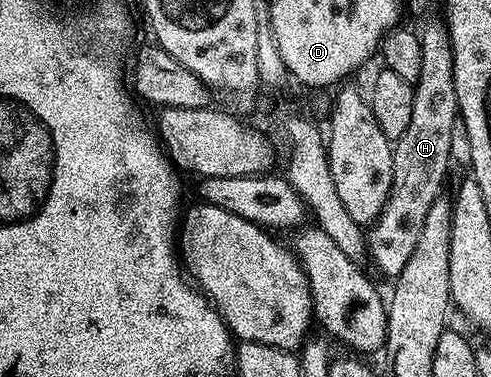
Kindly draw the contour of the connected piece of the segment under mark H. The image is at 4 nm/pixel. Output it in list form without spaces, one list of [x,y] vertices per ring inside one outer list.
[[[446,21],[427,22],[419,34],[421,44],[421,76],[413,84],[413,116],[409,128],[394,139],[393,180],[383,210],[366,231],[366,257],[388,280],[399,277],[401,268],[413,256],[417,240],[421,240],[421,228],[425,215],[433,208],[433,200],[444,191],[443,180],[447,165],[453,159],[450,152],[453,120],[459,117],[457,88],[453,84],[453,48]]]

